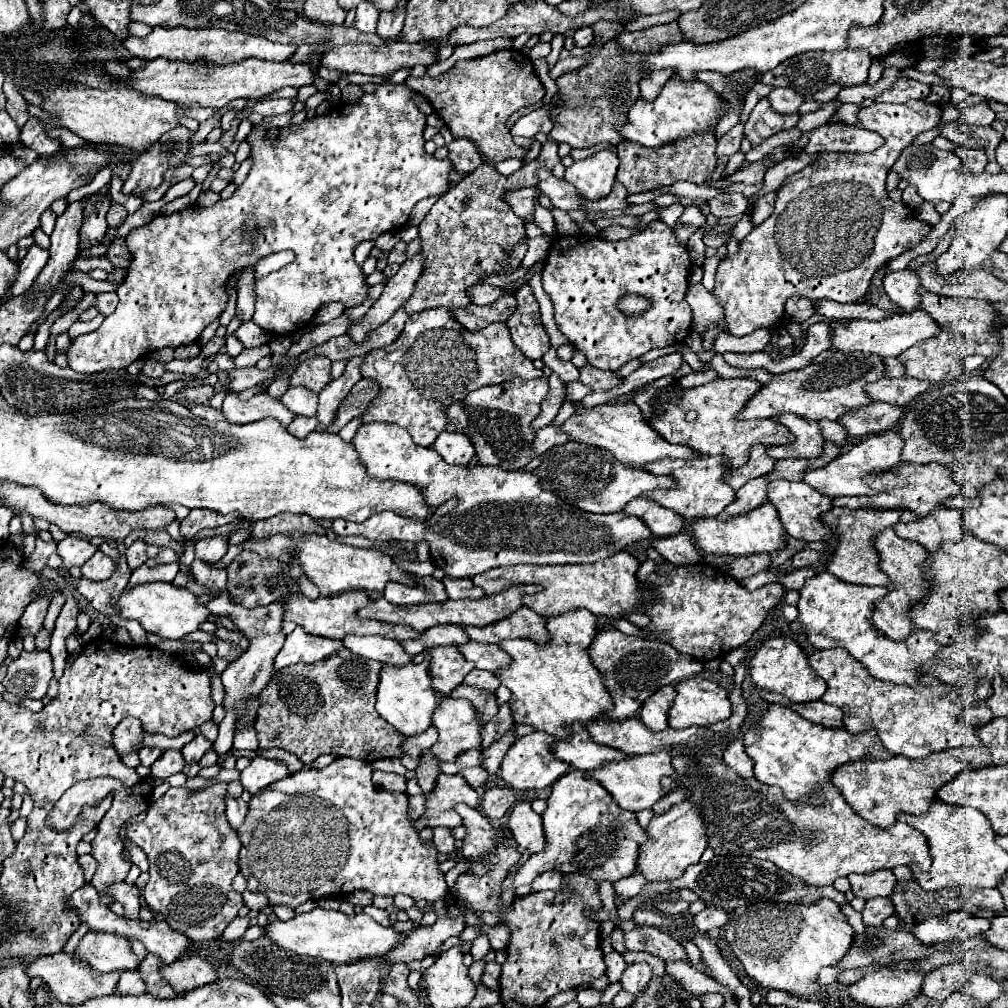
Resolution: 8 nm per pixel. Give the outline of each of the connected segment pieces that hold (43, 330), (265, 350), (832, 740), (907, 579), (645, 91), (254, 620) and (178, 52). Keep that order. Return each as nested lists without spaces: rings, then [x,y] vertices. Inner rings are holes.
[[[53,311],[53,313],[45,319],[45,323],[39,327],[39,331],[37,331],[37,335],[35,335],[35,349],[45,349],[47,341],[49,341],[49,327],[51,327],[51,323],[57,319],[57,315],[59,315],[59,311]]]
[[[261,345],[261,347],[255,347],[255,349],[243,349],[237,357],[233,357],[233,363],[235,363],[235,369],[255,367],[255,363],[257,363],[261,357],[267,357],[267,355],[271,355],[269,345]]]
[[[771,705],[767,711],[763,711],[761,719],[757,721],[759,727],[759,741],[745,747],[745,753],[753,759],[753,771],[755,777],[765,785],[777,785],[781,787],[783,795],[787,799],[805,799],[807,803],[821,803],[817,795],[811,795],[817,783],[829,781],[829,775],[835,771],[835,767],[857,761],[861,757],[871,759],[883,759],[891,757],[879,743],[877,733],[873,729],[861,731],[859,735],[851,735],[845,729],[829,729],[823,725],[815,725],[805,721],[795,711],[783,707],[783,705]]]
[[[893,529],[887,531],[879,531],[873,537],[873,547],[877,549],[879,555],[879,569],[889,575],[889,579],[893,581],[895,589],[891,589],[885,597],[877,599],[875,607],[873,607],[873,625],[883,631],[887,637],[891,639],[907,639],[911,631],[915,631],[917,627],[913,625],[913,621],[907,617],[907,609],[911,605],[915,605],[917,601],[923,601],[923,597],[927,595],[929,587],[927,587],[927,571],[923,567],[923,561],[927,557],[927,549],[921,543],[915,541],[907,541],[895,535]]]
[[[655,69],[647,77],[641,79],[641,97],[655,99],[655,95],[661,91],[663,83],[673,75],[673,69]]]
[[[221,593],[217,599],[211,599],[207,603],[207,609],[213,615],[219,617],[229,617],[241,633],[245,633],[249,637],[249,649],[233,663],[229,663],[229,667],[223,671],[221,679],[223,679],[223,687],[225,687],[225,711],[235,711],[235,721],[241,721],[241,717],[247,711],[247,699],[257,697],[269,683],[271,675],[273,675],[273,659],[275,655],[281,651],[283,641],[285,641],[285,633],[281,631],[281,621],[283,621],[283,605],[281,603],[273,603],[273,605],[265,605],[265,607],[255,607],[255,609],[245,609],[243,605],[233,605],[229,603],[229,595]]]
[[[153,27],[153,31],[143,37],[127,37],[123,41],[125,49],[141,59],[181,59],[181,61],[211,61],[211,63],[235,63],[237,59],[247,59],[247,57],[257,57],[265,61],[287,61],[295,53],[295,45],[279,45],[271,43],[265,37],[257,35],[245,35],[245,33],[231,33],[223,29],[187,29],[187,27]]]

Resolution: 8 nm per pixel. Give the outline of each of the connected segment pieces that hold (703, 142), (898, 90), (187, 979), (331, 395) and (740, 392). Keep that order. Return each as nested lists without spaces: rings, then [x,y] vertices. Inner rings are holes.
[[[713,131],[689,135],[689,139],[677,139],[657,149],[641,147],[639,143],[623,139],[623,143],[617,145],[617,157],[621,161],[617,179],[627,187],[629,193],[645,193],[663,185],[673,185],[677,181],[691,181],[703,185],[717,163],[715,147],[717,147],[717,137],[713,135]]]
[[[897,79],[891,89],[883,91],[875,97],[879,103],[907,103],[909,99],[923,99],[931,91],[929,85],[913,81],[913,79]]]
[[[191,951],[189,955],[185,955],[185,959],[179,959],[177,963],[163,965],[161,975],[165,975],[167,983],[175,989],[177,995],[219,981],[217,969],[195,951]]]
[[[363,357],[349,359],[345,373],[339,379],[333,379],[329,383],[329,387],[325,387],[319,393],[319,409],[317,409],[317,421],[319,421],[319,425],[317,425],[317,431],[323,431],[325,427],[329,427],[335,421],[339,405],[343,403],[343,399],[347,397],[347,393],[351,391],[351,387],[363,377],[359,373],[361,359]]]
[[[719,377],[711,383],[683,389],[681,397],[675,391],[661,393],[655,399],[653,417],[649,425],[669,443],[685,445],[693,451],[699,451],[701,455],[723,455],[725,465],[739,467],[723,475],[723,481],[737,491],[749,479],[755,479],[773,471],[775,461],[765,453],[765,445],[785,445],[793,441],[793,435],[789,435],[789,429],[773,423],[771,419],[761,419],[761,421],[735,419],[737,411],[741,411],[741,407],[745,405],[745,399],[749,399],[749,395],[757,391],[757,387],[761,387],[761,383],[751,377],[737,377],[737,379]],[[757,443],[763,443],[763,445],[757,445]],[[741,463],[745,465],[741,467]]]

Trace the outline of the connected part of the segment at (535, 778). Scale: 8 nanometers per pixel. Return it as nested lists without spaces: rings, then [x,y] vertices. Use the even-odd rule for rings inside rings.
[[[535,731],[535,733],[531,733],[531,735],[525,735],[525,737],[517,739],[517,741],[509,747],[507,755],[503,757],[503,763],[501,763],[501,777],[503,777],[503,781],[505,781],[509,787],[521,789],[521,791],[525,791],[525,789],[543,789],[543,787],[555,783],[555,781],[557,781],[561,775],[565,775],[571,767],[551,755],[549,747],[551,747],[553,741],[555,741],[555,739],[553,739],[551,735],[545,735],[543,731]]]

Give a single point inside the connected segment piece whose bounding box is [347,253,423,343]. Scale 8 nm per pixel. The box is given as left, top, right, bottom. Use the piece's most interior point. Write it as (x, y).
(399, 288)

